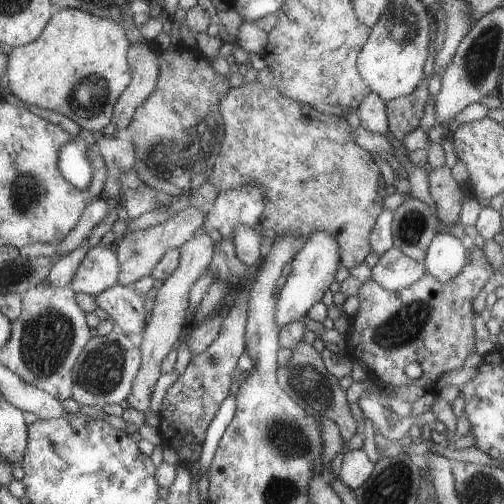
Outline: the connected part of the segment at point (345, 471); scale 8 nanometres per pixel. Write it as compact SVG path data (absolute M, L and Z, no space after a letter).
M350 449L340 466L340 480L347 488L356 491L374 475L375 466L365 450Z

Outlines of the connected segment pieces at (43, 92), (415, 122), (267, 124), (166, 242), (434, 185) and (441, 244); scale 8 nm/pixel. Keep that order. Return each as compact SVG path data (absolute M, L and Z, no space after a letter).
M81 8L56 9L50 23L37 40L12 48L6 72L8 85L11 93L23 102L54 110L76 122L80 128L98 134L99 130L113 123L119 97L130 86L134 77L130 65L131 45L128 31L117 20L95 16L93 12Z
M426 79L411 95L387 103L390 131L397 139L405 140L407 134L419 128L419 120L425 112L425 104L430 104L427 100L429 97L432 98Z
M257 81L231 88L223 98L221 108L226 125L226 138L208 180L216 192L219 194L257 184L265 190L263 194L267 202L267 208L261 215L261 228L272 228L277 235L295 232L305 241L315 232L325 230L338 237L343 266L353 268L365 262L365 258L373 251L371 234L384 211L385 200L379 194L381 170L372 152L361 148L355 142L355 127L347 122L347 118L323 114L311 104L283 96L275 86L265 88Z
M188 205L187 208L177 212L175 216L167 219L162 224L146 229L133 230L127 232L124 236L120 235L112 246L117 253L119 262L121 262L121 274L119 274L118 283L132 286L137 280L149 276L155 270L155 266L159 264L159 260L165 256L167 250L175 247L180 249L195 236L195 232L199 228L206 228L208 223L208 214L204 216L200 209Z
M449 166L435 167L428 176L429 190L434 199L436 210L443 224L459 223L463 210L465 193L462 185L455 180Z
M438 233L429 245L424 260L427 272L437 280L451 282L461 274L467 262L468 250L465 250L461 238L450 233Z

